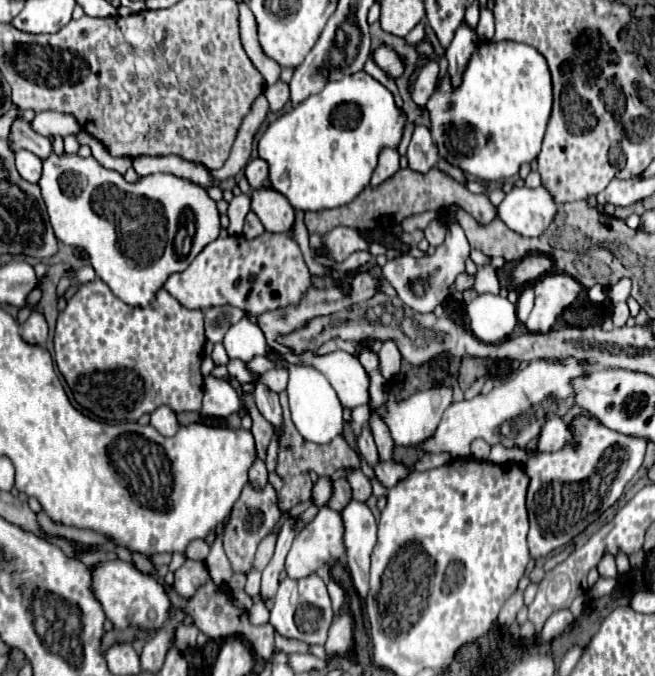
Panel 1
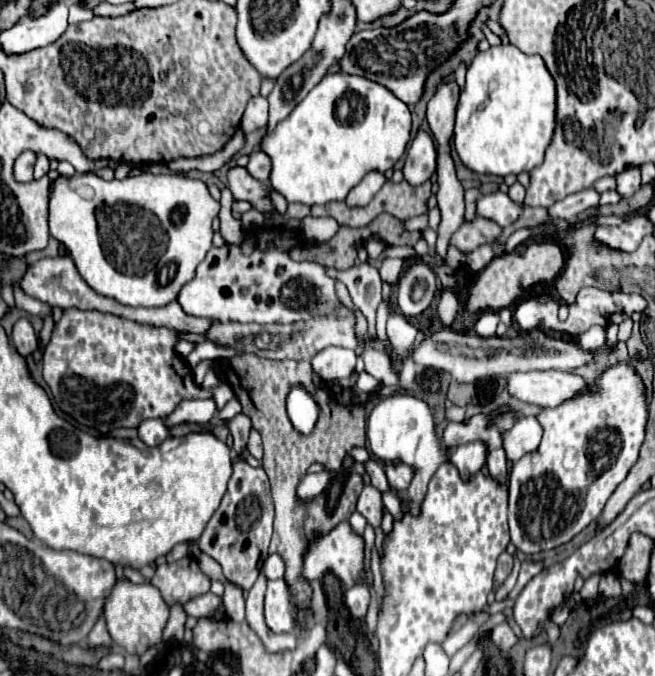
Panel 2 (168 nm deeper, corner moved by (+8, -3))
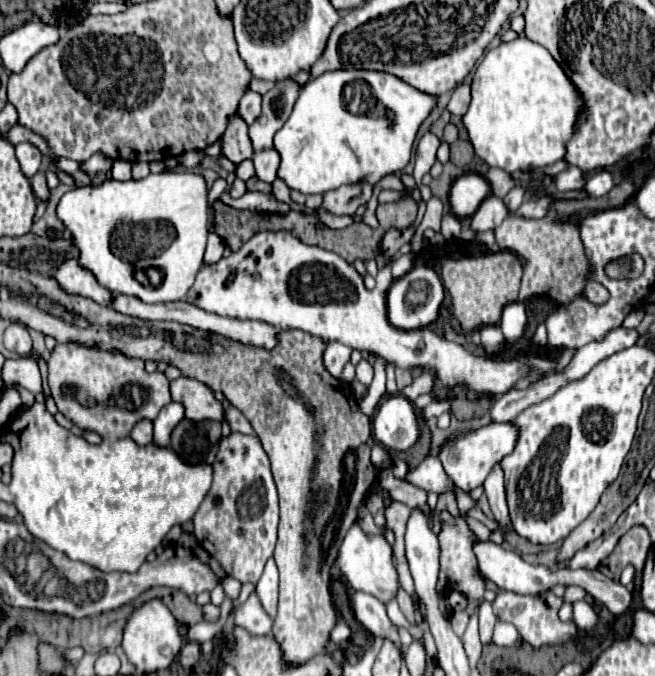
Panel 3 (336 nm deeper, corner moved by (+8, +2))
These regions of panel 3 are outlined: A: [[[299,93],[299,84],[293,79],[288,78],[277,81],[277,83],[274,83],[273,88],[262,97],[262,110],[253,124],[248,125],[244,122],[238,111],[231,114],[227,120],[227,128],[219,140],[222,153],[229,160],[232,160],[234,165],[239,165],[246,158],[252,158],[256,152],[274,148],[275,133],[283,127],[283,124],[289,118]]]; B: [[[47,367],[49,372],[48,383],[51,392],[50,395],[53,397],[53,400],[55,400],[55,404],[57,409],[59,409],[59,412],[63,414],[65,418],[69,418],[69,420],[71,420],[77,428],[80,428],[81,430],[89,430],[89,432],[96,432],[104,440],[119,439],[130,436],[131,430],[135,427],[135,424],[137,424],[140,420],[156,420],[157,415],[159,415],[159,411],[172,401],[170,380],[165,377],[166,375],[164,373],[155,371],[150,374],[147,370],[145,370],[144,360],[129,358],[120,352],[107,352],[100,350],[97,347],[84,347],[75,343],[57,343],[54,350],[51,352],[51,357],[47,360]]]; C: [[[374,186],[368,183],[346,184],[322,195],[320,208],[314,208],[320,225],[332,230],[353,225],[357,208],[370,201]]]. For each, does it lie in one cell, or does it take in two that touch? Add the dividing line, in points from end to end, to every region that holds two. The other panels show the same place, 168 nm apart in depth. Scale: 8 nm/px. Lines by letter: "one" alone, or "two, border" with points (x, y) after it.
A: two, border (248, 125), (247, 133), (254, 152)
B: one
C: two, border (320, 208), (335, 214), (347, 213), (352, 215)

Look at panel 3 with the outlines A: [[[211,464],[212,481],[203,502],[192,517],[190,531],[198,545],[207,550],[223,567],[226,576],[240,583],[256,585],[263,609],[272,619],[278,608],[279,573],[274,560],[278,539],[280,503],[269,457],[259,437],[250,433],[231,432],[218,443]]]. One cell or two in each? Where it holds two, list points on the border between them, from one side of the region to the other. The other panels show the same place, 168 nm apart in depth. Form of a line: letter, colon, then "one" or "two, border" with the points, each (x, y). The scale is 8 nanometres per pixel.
A: two, border (273, 557), (263, 566), (263, 571), (256, 585)

